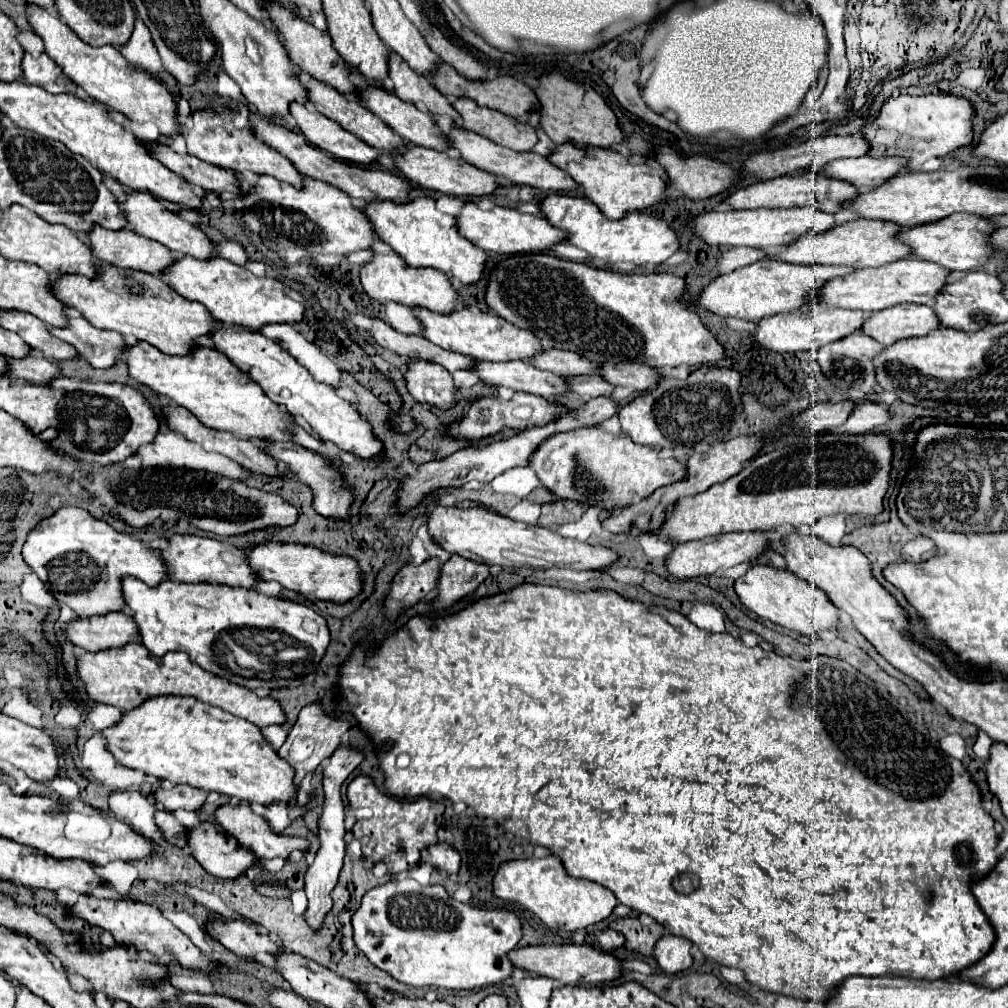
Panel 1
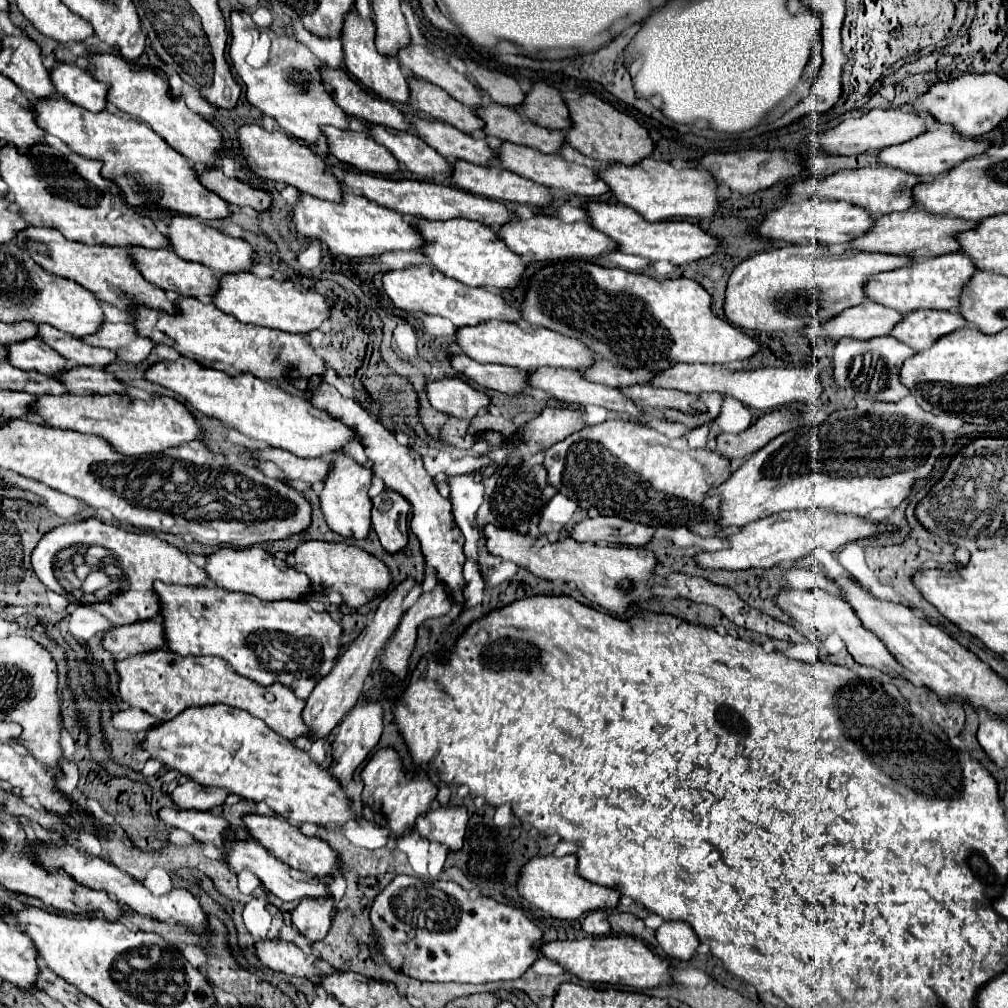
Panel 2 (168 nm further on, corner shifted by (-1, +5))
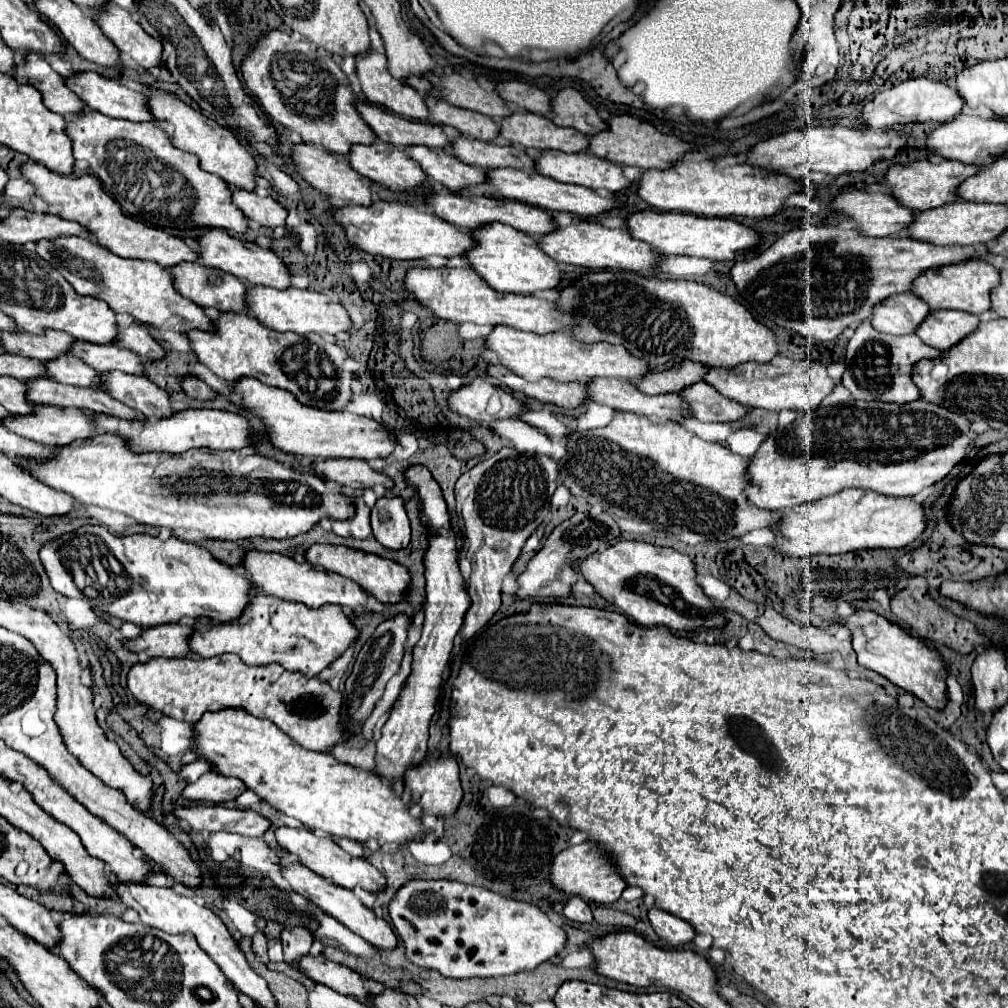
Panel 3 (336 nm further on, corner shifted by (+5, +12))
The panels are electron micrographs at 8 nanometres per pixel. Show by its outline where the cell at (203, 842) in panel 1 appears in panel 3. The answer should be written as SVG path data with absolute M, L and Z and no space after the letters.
M283 866L281 868L281 878L287 880L287 884L291 886L291 890L295 890L297 894L305 896L311 904L319 906L323 912L327 912L329 916L337 918L343 926L347 926L353 934L361 936L365 942L369 942L371 946L375 948L381 948L381 950L393 950L397 946L397 936L393 932L393 928L381 918L377 916L373 910L369 910L357 896L353 896L349 890L345 888L337 888L335 884L331 884L329 880L317 876L315 872L311 872L309 868L305 866Z

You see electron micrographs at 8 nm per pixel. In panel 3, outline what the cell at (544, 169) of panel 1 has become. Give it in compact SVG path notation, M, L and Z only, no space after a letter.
M541 152L537 160L537 172L559 182L585 186L591 190L609 190L621 192L631 186L623 176L619 164L597 158L595 154L563 154L563 152Z

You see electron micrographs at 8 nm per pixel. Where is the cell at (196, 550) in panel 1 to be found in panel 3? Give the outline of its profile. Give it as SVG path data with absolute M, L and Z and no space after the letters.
M249 552L245 556L245 574L251 578L251 582L269 596L277 596L281 600L291 600L291 602L301 602L309 608L321 608L327 604L339 604L339 606L349 606L349 608L367 608L367 602L371 598L369 592L365 592L361 586L357 586L353 580L339 576L335 572L327 572L321 566L311 566L311 564L301 564L295 562L289 556L283 554L267 554L267 552Z

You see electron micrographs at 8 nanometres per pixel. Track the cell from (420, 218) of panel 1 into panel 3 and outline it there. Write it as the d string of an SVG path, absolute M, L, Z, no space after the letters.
M489 224L487 228L479 228L475 234L477 246L469 252L467 260L473 270L497 292L511 292L529 296L533 292L553 290L561 286L563 270L557 266L553 258L549 258L537 244L537 240L525 232L509 228L505 224Z

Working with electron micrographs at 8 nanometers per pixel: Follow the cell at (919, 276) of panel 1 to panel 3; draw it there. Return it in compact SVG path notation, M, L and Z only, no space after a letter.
M967 260L963 264L953 264L945 268L933 268L923 272L915 284L913 292L927 300L933 310L963 310L969 314L991 312L991 292L999 284L999 270L985 260Z

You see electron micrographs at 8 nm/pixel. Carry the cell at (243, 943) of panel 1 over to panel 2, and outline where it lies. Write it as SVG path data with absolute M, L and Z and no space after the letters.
M265 939L255 943L255 955L265 967L285 975L303 979L319 979L323 975L313 967L313 955L305 955L297 945L281 939Z

